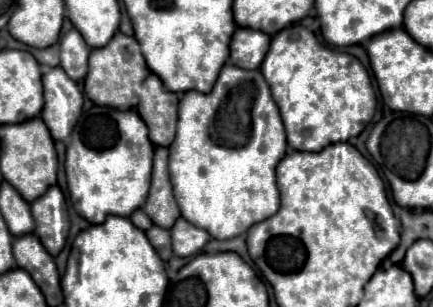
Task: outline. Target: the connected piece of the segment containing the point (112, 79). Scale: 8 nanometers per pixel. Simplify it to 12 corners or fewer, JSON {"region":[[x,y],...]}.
{"region":[[117,33],[91,51],[84,92],[133,109],[149,67],[137,39]]}

